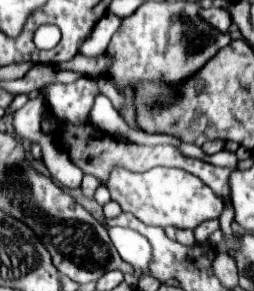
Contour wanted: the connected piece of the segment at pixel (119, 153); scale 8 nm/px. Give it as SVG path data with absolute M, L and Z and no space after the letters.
M82 76L82 78L78 78L72 84L50 84L50 86L44 88L44 92L46 92L46 102L48 102L50 112L60 122L58 142L60 142L62 150L72 158L72 162L78 168L84 170L84 174L94 176L100 182L100 186L106 186L108 184L108 178L110 178L112 168L126 168L126 170L132 170L132 172L144 172L144 170L150 170L154 166L174 166L174 168L184 168L186 172L198 176L224 202L230 200L230 174L234 172L234 168L220 168L220 166L212 166L212 164L200 162L196 158L184 156L172 144L138 146L138 144L132 144L132 142L118 140L112 134L96 128L90 122L90 112L92 112L92 106L94 106L94 98L100 94L98 78Z

